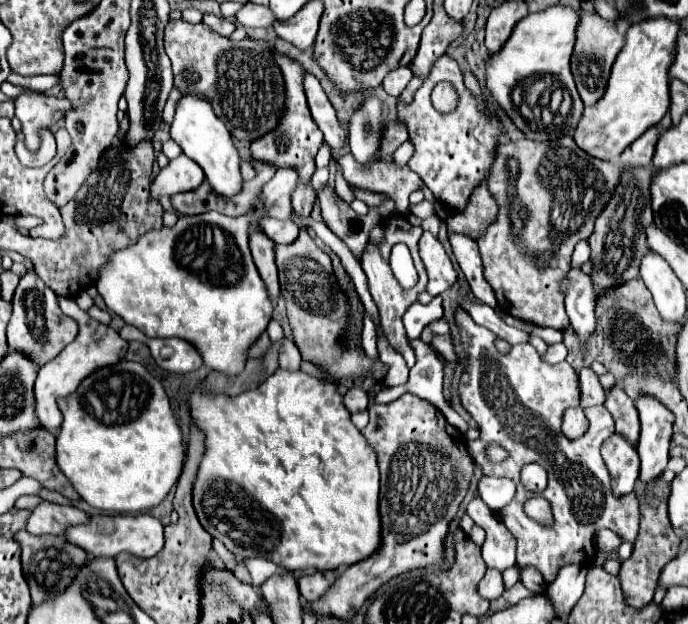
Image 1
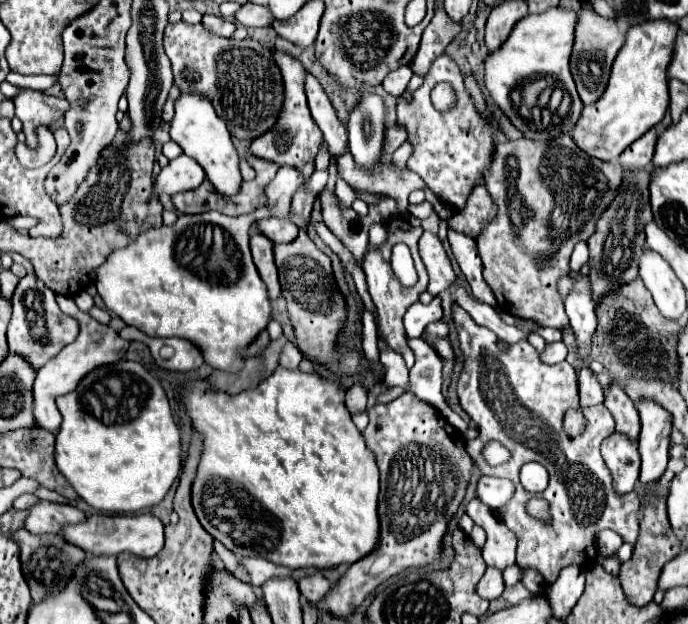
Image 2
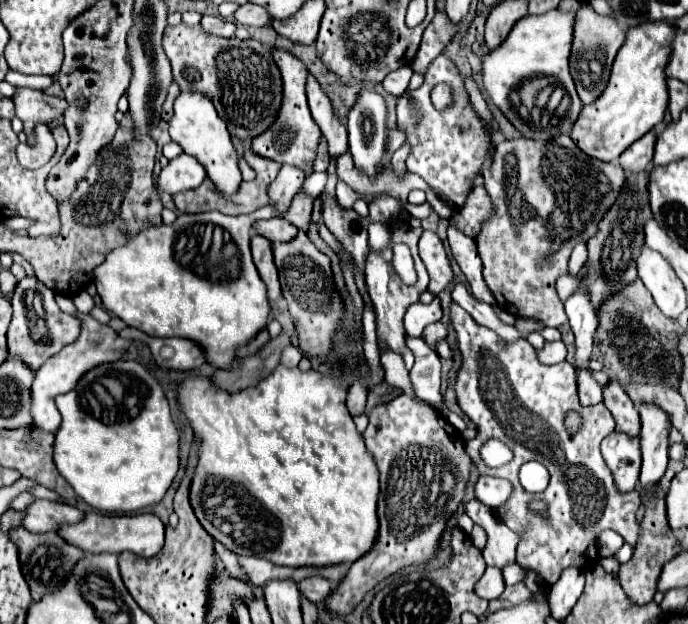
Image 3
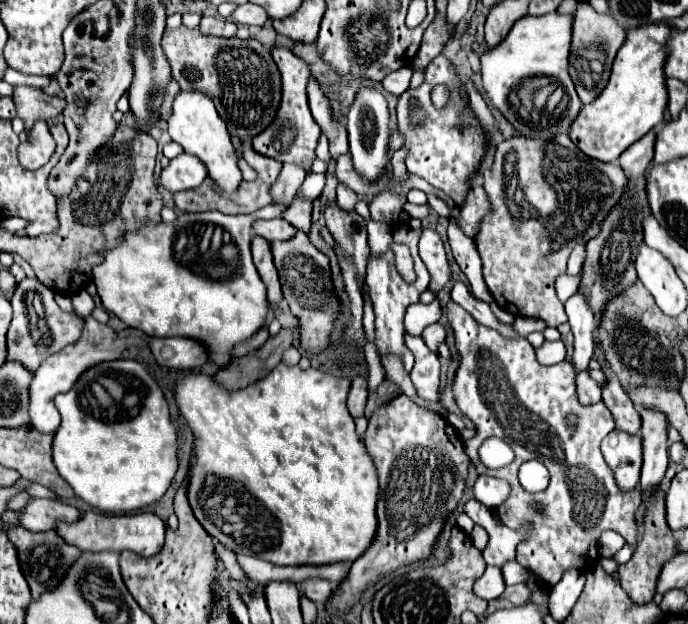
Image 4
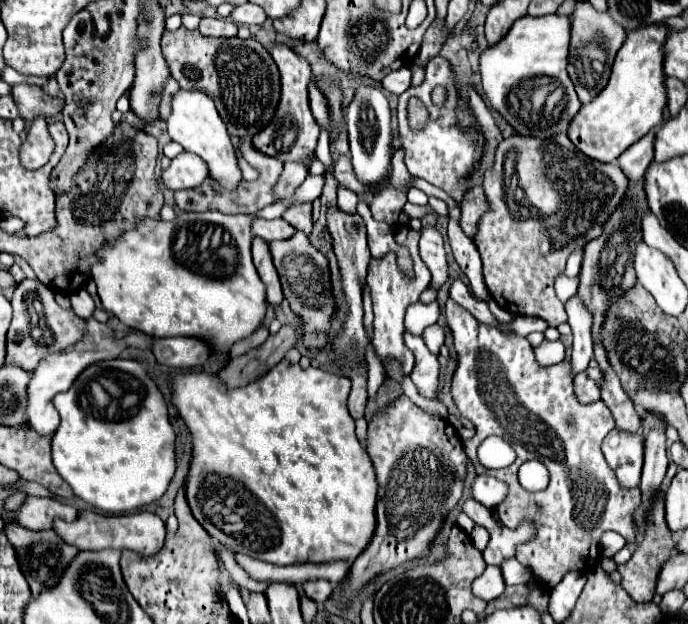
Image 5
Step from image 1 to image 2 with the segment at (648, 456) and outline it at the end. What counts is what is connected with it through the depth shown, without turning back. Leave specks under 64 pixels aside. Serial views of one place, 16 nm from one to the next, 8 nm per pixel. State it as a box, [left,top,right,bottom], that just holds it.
[636,398,672,484]

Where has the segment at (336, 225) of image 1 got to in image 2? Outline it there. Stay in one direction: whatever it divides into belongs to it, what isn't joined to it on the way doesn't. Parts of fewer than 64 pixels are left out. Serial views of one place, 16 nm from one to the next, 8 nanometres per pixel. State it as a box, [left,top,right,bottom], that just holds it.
[318,188,376,264]

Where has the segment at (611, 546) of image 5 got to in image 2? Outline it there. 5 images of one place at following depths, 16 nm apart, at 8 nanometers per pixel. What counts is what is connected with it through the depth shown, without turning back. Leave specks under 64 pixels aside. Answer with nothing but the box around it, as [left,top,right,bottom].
[596,530,622,554]

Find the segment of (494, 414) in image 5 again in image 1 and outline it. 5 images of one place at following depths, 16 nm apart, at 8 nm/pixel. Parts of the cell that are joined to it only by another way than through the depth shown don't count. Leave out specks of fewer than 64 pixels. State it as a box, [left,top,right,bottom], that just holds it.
[456,310,640,584]

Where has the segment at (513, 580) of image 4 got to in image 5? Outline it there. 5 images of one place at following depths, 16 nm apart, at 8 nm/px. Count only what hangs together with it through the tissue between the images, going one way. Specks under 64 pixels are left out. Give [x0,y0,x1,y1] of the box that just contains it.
[502,558,532,586]

